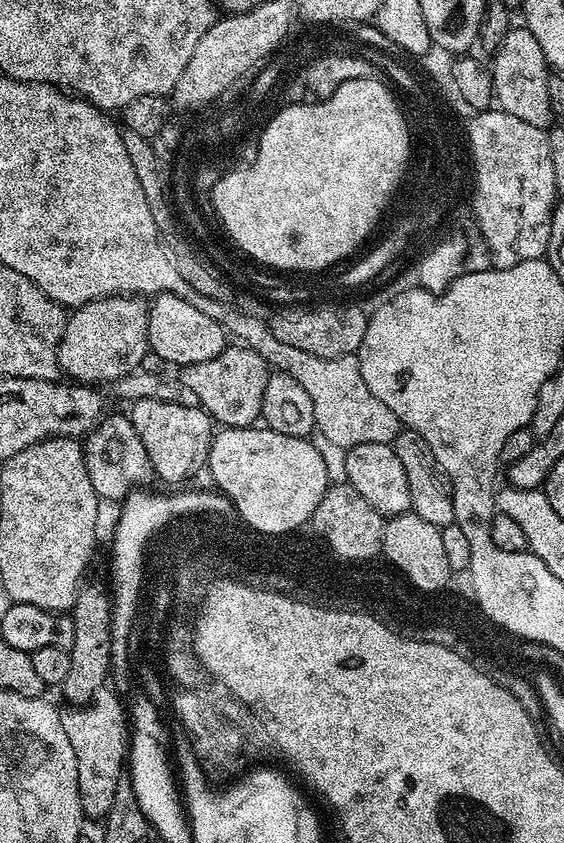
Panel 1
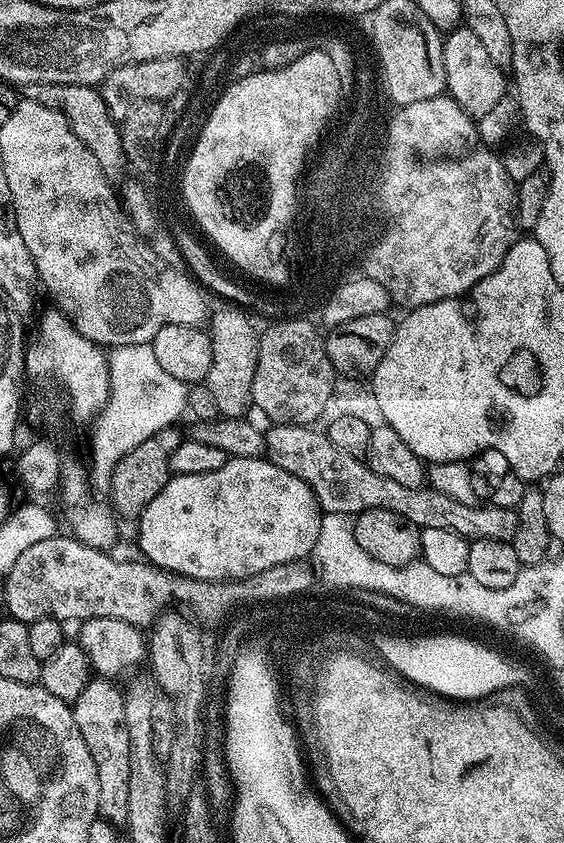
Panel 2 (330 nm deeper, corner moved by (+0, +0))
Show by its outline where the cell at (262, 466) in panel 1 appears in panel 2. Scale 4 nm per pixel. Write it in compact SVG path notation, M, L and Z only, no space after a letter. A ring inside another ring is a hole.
M255 456L254 458L230 458L218 470L210 470L210 474L186 474L185 476L173 475L153 495L144 512L139 513L140 520L140 548L144 551L143 559L149 564L163 568L165 572L174 572L178 576L189 576L195 580L209 580L213 582L238 581L243 576L258 574L262 570L270 570L270 566L282 566L282 562L296 562L311 554L312 547L318 542L320 517L322 509L316 500L314 490L302 482L294 474L282 470L277 464L267 458Z

